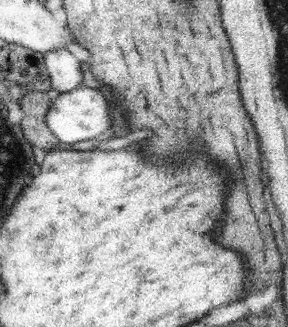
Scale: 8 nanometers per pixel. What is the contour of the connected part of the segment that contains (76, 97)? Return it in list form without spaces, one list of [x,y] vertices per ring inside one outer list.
[[[78,84],[78,87],[66,93],[55,94],[53,105],[50,105],[46,113],[45,122],[60,142],[74,144],[107,135],[110,131],[109,112],[110,101],[108,96],[104,96],[102,90]]]

